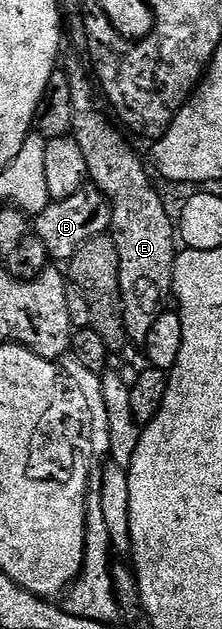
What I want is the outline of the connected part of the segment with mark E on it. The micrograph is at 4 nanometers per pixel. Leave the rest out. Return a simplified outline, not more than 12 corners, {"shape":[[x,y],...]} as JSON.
{"shape":[[67,67],[71,138],[113,208],[125,331],[144,345],[173,295],[175,219]]}

